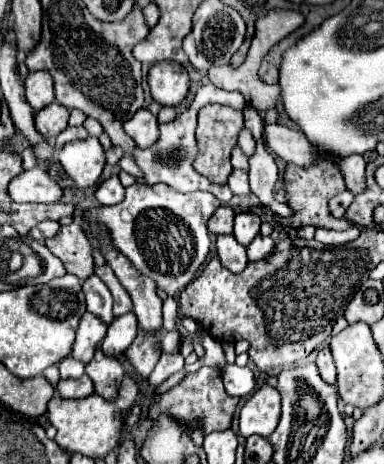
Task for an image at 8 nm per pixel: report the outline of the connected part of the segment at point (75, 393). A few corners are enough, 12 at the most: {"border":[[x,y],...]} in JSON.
{"border":[[88,375],[60,381],[58,393],[64,399],[82,399],[94,393]]}

